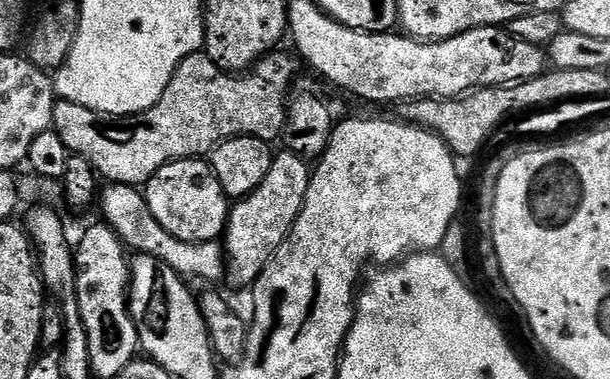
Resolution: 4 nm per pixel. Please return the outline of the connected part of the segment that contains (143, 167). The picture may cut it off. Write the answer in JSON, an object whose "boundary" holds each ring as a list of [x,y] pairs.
{"boundary":[[[205,52],[189,54],[183,62],[176,68],[176,72],[172,76],[172,80],[168,84],[168,88],[164,88],[164,96],[160,96],[160,100],[156,100],[156,104],[152,104],[152,108],[148,108],[143,114],[132,114],[129,118],[111,118],[108,114],[97,114],[95,110],[84,108],[75,102],[67,102],[65,100],[55,101],[54,111],[52,112],[52,128],[56,132],[56,136],[60,136],[60,140],[64,140],[64,148],[68,148],[71,155],[86,158],[88,164],[92,164],[92,168],[98,173],[99,179],[105,180],[107,183],[128,184],[139,188],[145,187],[150,177],[154,175],[160,168],[164,168],[170,162],[177,162],[180,158],[196,158],[205,159],[210,151],[217,148],[221,142],[229,138],[259,138],[271,144],[277,143],[278,138],[283,137],[286,129],[286,112],[288,109],[288,94],[285,94],[286,82],[282,78],[278,78],[275,82],[269,82],[266,78],[246,78],[250,76],[235,76],[233,73],[221,70],[217,64],[206,55]]]}

